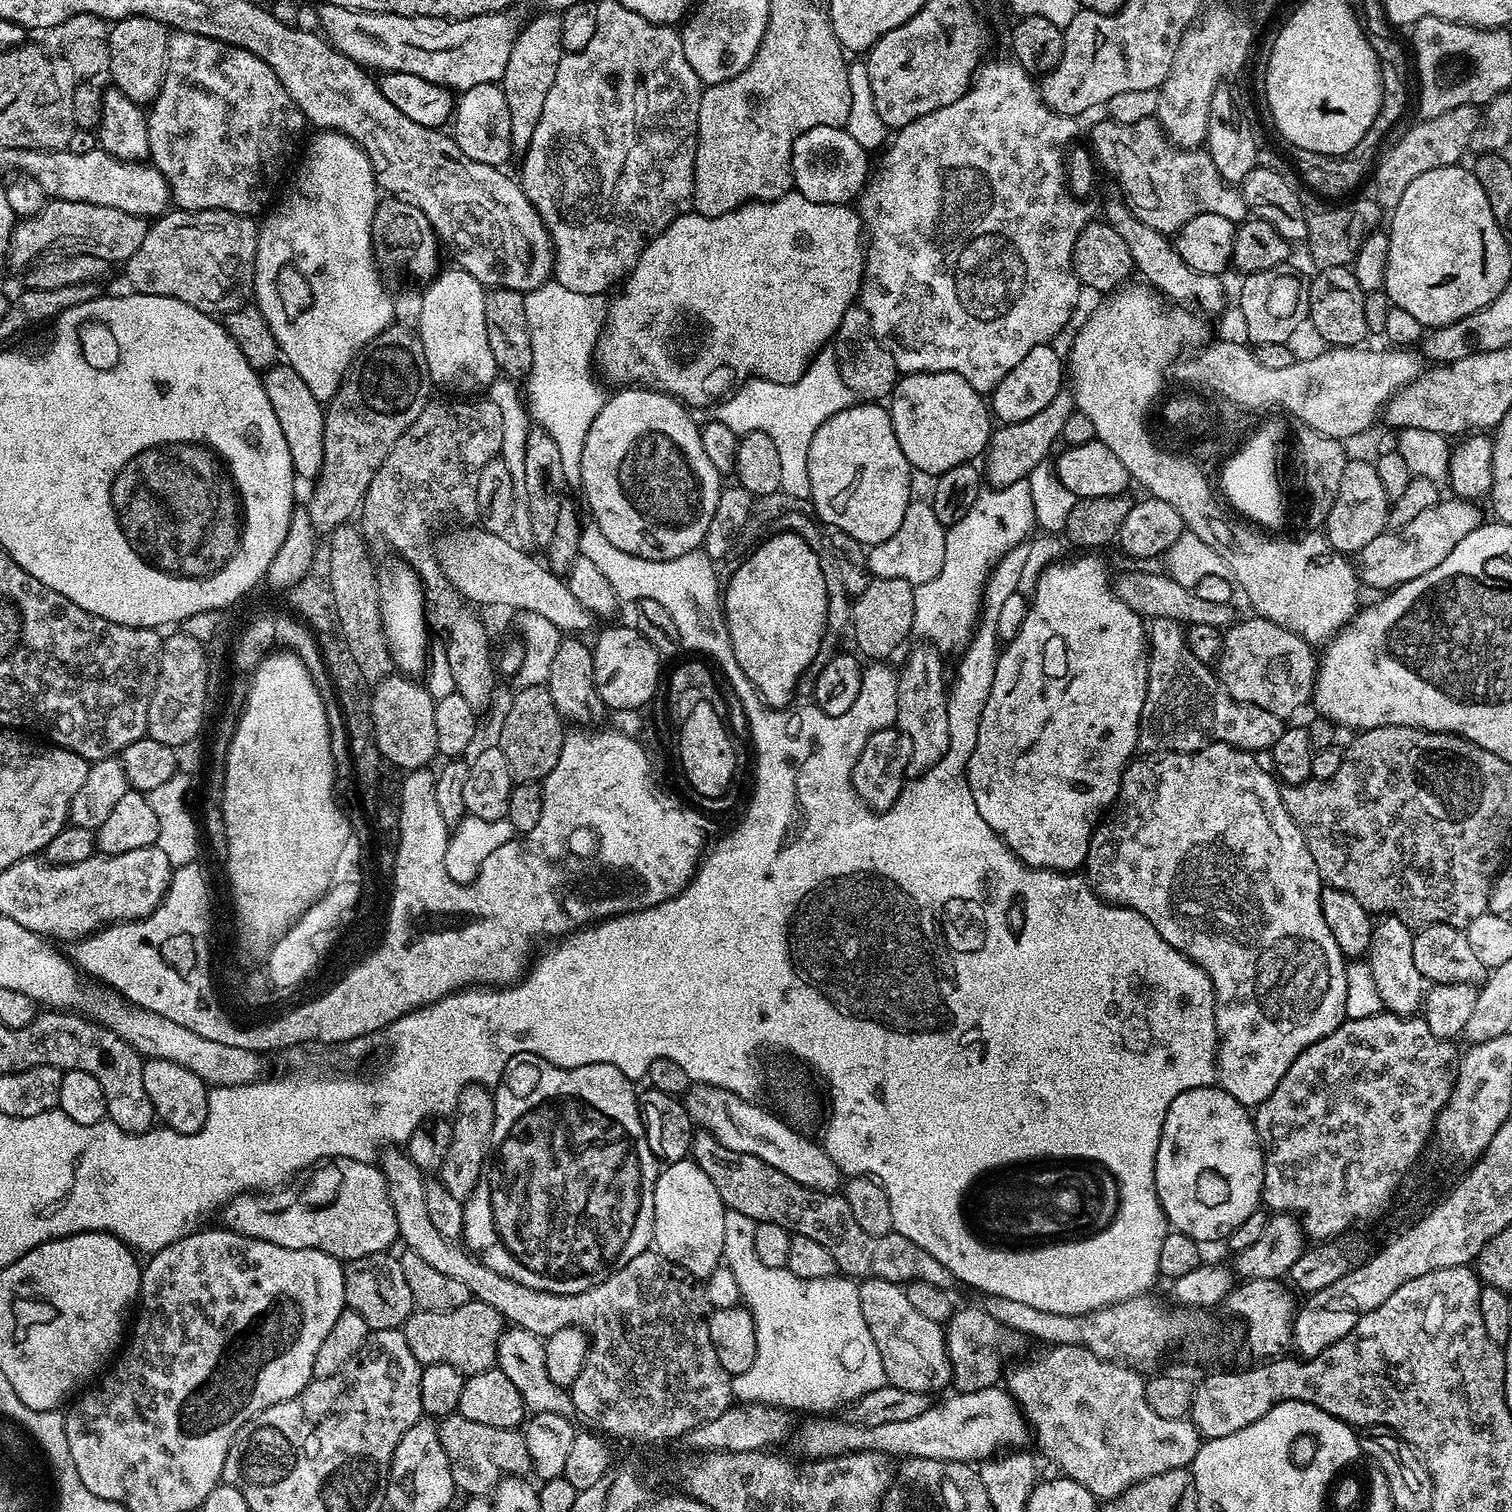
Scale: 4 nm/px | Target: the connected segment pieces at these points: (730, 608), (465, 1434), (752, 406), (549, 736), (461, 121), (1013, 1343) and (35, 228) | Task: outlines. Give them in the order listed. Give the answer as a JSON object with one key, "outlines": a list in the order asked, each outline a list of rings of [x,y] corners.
{"outlines":[[[[780,532],[764,540],[729,578],[722,592],[724,621],[730,634],[734,658],[742,666],[742,674],[760,693],[760,699],[770,708],[787,708],[797,695],[799,680],[820,656],[824,625],[827,622],[827,588],[823,576],[824,564],[816,552],[796,532]]],[[[459,1414],[445,1416],[439,1421],[442,1450],[450,1462],[450,1472],[457,1489],[469,1497],[495,1493],[504,1480],[520,1478],[532,1467],[530,1450],[527,1449],[523,1431],[514,1428],[482,1426],[482,1422],[470,1422]]],[[[821,350],[816,353],[816,357],[808,364],[808,368],[792,384],[779,384],[769,380],[757,380],[749,378],[739,385],[731,394],[723,397],[715,405],[714,418],[722,422],[725,426],[730,426],[737,434],[745,432],[765,432],[774,438],[774,446],[778,446],[778,458],[782,465],[781,489],[786,490],[787,495],[793,501],[807,501],[811,497],[810,478],[808,477],[808,447],[822,422],[834,414],[838,414],[840,409],[849,408],[854,402],[854,394],[846,382],[842,382],[842,374],[838,370],[835,351]]],[[[526,685],[517,687],[515,691],[500,724],[498,747],[502,754],[506,754],[506,762],[510,762],[513,781],[534,784],[544,781],[558,763],[566,735],[566,721],[558,706],[554,706],[554,698],[550,698],[547,686]]],[[[478,83],[462,92],[456,100],[451,133],[459,149],[468,158],[501,167],[512,156],[510,142],[510,110],[507,109],[503,87],[497,83]]],[[[983,1307],[960,1308],[952,1313],[944,1328],[944,1341],[948,1347],[948,1361],[952,1364],[951,1387],[956,1392],[977,1392],[993,1387],[1000,1376],[1000,1367],[1007,1356],[1020,1352],[1026,1344],[1026,1337],[1000,1324]]],[[[52,198],[38,214],[23,217],[13,227],[6,260],[23,270],[31,269],[45,257],[93,256],[109,262],[127,262],[134,250],[142,246],[142,238],[148,233],[149,227],[145,217],[126,214],[126,210],[114,210],[114,206]]]]}

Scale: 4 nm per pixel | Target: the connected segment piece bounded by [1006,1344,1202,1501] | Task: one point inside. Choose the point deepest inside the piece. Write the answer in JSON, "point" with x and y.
{"point":[1088,1414]}

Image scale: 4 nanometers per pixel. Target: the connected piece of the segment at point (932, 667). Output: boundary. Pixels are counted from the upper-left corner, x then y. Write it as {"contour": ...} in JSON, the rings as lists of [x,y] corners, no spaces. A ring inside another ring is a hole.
{"contour":[[[927,642],[920,645],[904,660],[904,669],[899,669],[897,682],[897,718],[895,723],[903,732],[910,734],[914,742],[912,751],[911,767],[916,770],[927,770],[932,768],[948,752],[950,746],[950,722],[948,721],[948,688],[946,687],[946,676],[944,680],[944,660],[939,648],[932,647]]]}

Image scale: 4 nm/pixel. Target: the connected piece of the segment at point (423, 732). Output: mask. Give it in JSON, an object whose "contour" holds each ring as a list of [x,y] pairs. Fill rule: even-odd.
{"contour":[[[389,674],[375,681],[371,689],[371,707],[374,738],[385,761],[394,769],[415,770],[428,768],[432,759],[437,759],[436,727],[434,710],[436,701],[425,690],[423,683],[404,674]]]}

